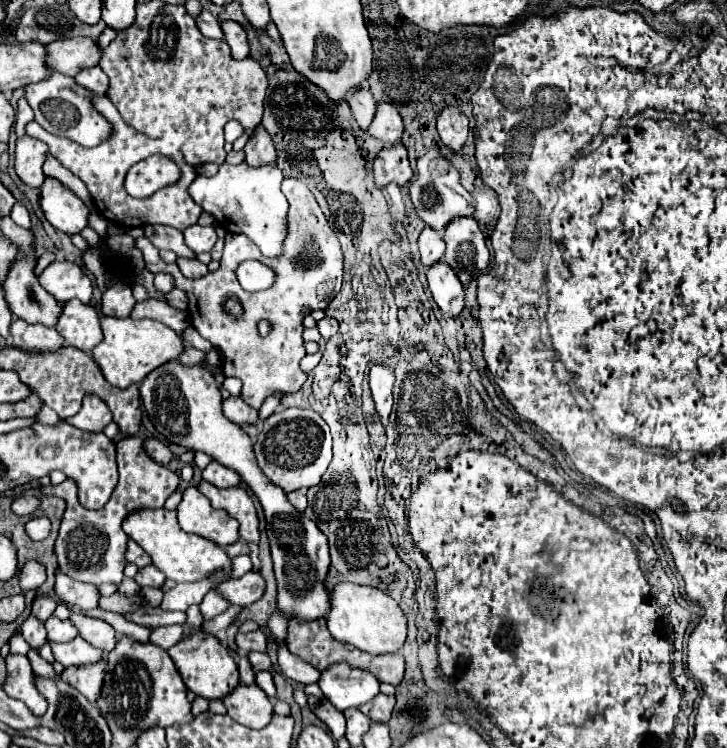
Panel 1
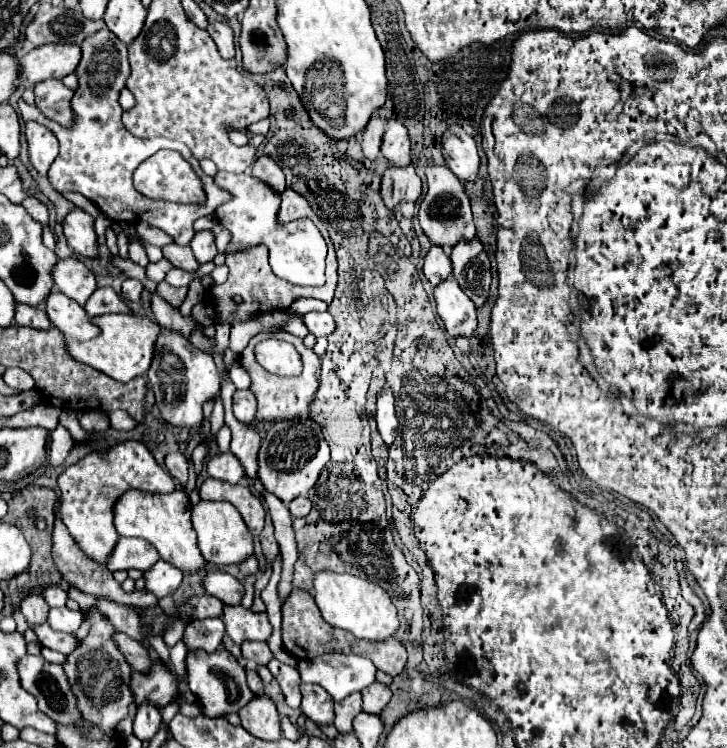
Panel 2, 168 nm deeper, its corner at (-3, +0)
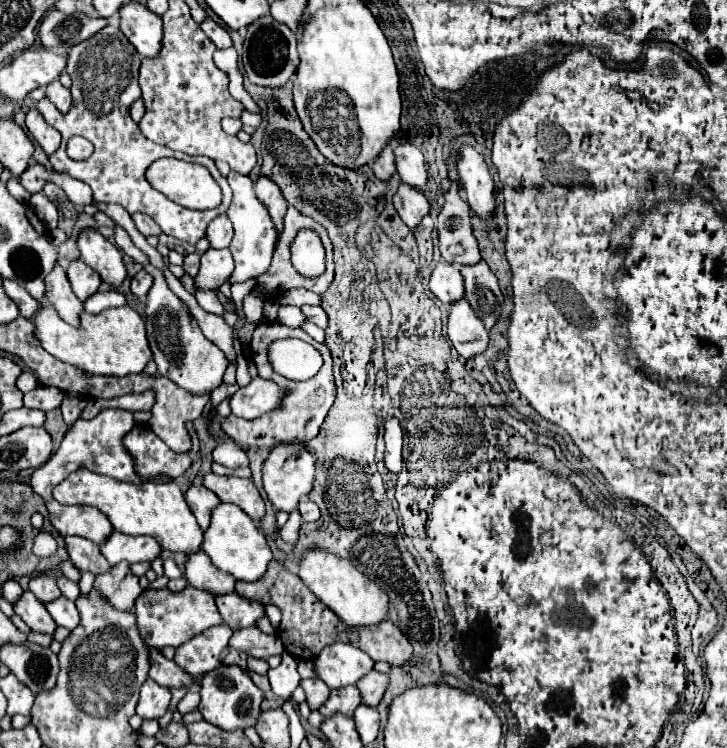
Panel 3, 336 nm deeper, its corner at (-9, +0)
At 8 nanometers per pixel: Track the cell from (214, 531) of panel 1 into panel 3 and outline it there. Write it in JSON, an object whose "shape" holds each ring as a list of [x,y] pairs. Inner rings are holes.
{"shape":[[[220,503],[216,509],[212,509],[212,519],[208,529],[204,531],[204,543],[202,551],[212,559],[212,563],[224,571],[234,575],[242,581],[256,581],[264,575],[264,569],[268,567],[268,561],[272,559],[272,551],[266,543],[266,537],[258,531],[254,521],[236,505]]]}

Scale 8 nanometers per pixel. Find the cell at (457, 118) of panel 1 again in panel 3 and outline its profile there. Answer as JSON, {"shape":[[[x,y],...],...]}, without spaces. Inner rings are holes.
{"shape":[[[464,145],[460,149],[458,175],[472,213],[490,217],[494,213],[494,181],[484,155],[476,151],[476,147]]]}

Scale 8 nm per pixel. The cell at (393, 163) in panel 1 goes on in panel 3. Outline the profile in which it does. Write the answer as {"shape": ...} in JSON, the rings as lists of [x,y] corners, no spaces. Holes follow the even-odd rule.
{"shape":[[[400,183],[392,201],[394,201],[394,207],[396,207],[398,215],[402,217],[402,221],[408,227],[420,225],[420,219],[430,211],[428,199],[424,197],[422,189],[416,189],[408,183]]]}

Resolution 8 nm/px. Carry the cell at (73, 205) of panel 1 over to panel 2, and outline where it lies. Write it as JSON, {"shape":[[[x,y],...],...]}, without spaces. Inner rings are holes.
{"shape":[[[74,209],[64,219],[64,235],[74,253],[96,259],[98,257],[98,235],[94,231],[94,219],[82,209]]]}

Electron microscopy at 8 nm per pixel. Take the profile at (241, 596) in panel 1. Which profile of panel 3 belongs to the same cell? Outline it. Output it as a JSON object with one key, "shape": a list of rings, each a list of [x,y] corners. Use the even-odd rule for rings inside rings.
{"shape":[[[204,551],[194,553],[188,557],[186,563],[186,579],[192,587],[196,589],[204,589],[212,595],[224,595],[224,593],[232,593],[236,579],[228,573],[222,573],[220,569],[216,569],[212,565],[212,561],[208,561],[208,555]]]}

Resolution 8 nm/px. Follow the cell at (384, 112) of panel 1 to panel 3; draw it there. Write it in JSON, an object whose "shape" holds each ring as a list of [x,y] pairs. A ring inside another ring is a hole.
{"shape":[[[402,139],[394,149],[394,155],[396,155],[396,171],[402,177],[402,181],[412,187],[424,189],[428,171],[422,151],[410,139]]]}

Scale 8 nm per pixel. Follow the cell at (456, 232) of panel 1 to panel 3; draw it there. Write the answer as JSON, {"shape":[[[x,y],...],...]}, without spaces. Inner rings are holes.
{"shape":[[[484,259],[478,261],[476,265],[460,267],[460,273],[464,277],[468,303],[472,305],[476,315],[484,321],[486,329],[492,329],[504,303],[504,295],[498,287],[496,275],[490,271]]]}

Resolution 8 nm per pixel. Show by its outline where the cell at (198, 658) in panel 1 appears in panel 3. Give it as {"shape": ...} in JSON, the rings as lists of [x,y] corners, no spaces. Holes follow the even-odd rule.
{"shape":[[[218,665],[216,669],[204,673],[204,677],[200,679],[200,695],[202,695],[202,701],[198,709],[202,717],[208,723],[226,731],[254,727],[260,715],[260,703],[264,699],[262,691],[252,683],[248,671],[240,669],[238,665]]]}

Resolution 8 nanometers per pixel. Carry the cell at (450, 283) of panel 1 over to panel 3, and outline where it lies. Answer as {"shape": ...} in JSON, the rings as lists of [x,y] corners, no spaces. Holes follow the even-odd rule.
{"shape":[[[466,299],[450,305],[448,339],[464,359],[472,359],[488,347],[488,331]]]}

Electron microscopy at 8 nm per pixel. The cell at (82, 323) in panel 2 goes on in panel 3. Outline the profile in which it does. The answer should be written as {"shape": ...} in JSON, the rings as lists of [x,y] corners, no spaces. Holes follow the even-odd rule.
{"shape":[[[56,265],[56,269],[46,277],[46,299],[68,325],[80,327],[80,313],[84,311],[84,305],[72,293],[62,265]]]}

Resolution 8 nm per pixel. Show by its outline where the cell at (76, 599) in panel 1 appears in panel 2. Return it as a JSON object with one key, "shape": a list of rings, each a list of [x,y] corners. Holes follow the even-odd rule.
{"shape":[[[56,519],[56,525],[54,525],[52,557],[54,557],[54,563],[58,565],[58,571],[64,575],[64,579],[68,583],[76,585],[84,593],[92,593],[96,597],[108,597],[108,599],[112,599],[116,603],[124,603],[124,605],[132,605],[132,607],[152,607],[152,605],[158,603],[158,599],[154,597],[154,593],[150,593],[148,589],[134,589],[132,593],[126,593],[120,587],[120,583],[112,577],[112,573],[106,571],[104,565],[98,565],[96,561],[90,561],[90,557],[86,557],[86,553],[82,553],[82,549],[78,549],[78,543],[70,537],[70,533],[66,531],[66,527],[58,519]],[[104,571],[108,573],[108,577],[104,577]]]}

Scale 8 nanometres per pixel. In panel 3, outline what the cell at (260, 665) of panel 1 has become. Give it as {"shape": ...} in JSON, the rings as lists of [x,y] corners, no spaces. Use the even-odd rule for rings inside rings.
{"shape":[[[258,627],[234,631],[230,637],[230,647],[244,651],[256,659],[268,659],[272,655],[282,655],[284,651],[278,635],[264,635]]]}

